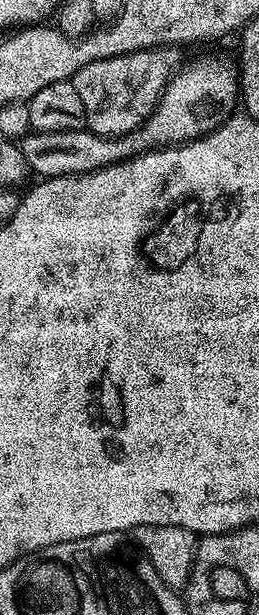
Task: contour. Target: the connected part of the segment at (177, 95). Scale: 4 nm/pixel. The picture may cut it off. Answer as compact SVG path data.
M216 63L213 67L196 67L193 71L184 71L175 76L165 88L160 100L160 106L155 114L144 123L139 131L119 137L95 135L93 131L38 131L29 133L19 140L18 146L28 163L29 172L37 171L40 177L57 179L59 175L84 175L88 171L97 171L109 167L111 163L120 163L124 159L133 159L145 151L154 151L188 143L192 139L202 139L216 127L221 127L227 119L231 119L238 107L238 79L228 67Z

